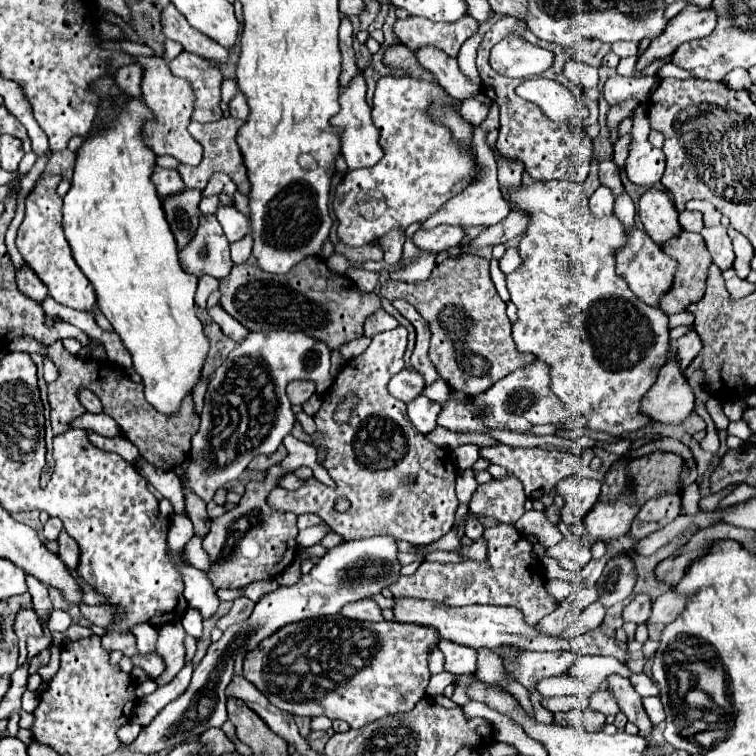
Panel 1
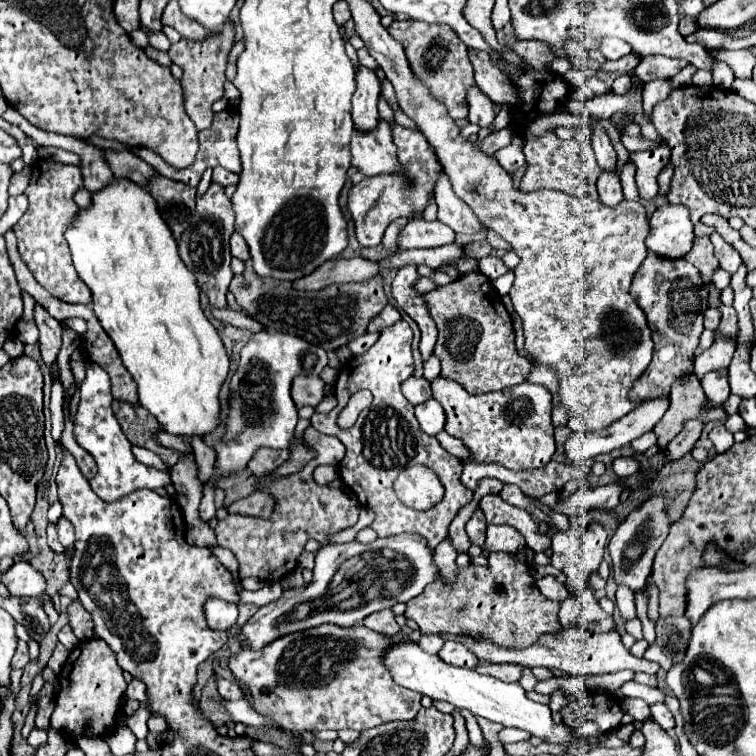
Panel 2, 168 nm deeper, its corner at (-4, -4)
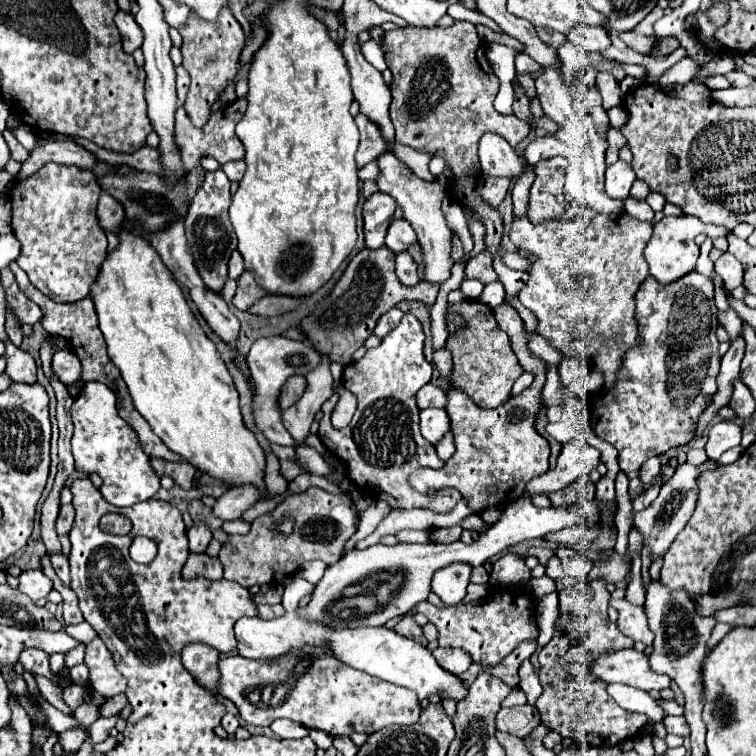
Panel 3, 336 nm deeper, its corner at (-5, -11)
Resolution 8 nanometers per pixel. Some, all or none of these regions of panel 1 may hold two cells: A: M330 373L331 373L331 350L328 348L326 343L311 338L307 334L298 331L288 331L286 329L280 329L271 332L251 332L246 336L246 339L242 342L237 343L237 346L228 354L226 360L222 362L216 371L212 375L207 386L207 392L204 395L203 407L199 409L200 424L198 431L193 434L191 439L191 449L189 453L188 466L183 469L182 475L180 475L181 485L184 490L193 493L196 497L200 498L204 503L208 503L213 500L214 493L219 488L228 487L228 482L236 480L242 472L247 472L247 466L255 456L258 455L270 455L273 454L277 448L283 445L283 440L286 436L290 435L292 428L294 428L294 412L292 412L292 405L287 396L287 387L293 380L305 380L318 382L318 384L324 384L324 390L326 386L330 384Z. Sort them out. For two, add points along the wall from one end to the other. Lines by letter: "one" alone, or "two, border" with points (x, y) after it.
A: one

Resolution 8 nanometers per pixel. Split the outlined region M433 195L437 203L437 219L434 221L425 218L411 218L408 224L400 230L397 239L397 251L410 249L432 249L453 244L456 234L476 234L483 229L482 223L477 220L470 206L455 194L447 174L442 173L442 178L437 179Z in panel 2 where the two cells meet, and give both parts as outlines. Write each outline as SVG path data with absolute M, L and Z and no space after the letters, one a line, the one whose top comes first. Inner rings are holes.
M447 174L437 179L433 195L437 203L437 219L454 230L456 234L476 234L483 229L470 206L455 194Z
M411 218L408 224L400 230L397 239L397 251L410 249L432 249L453 244L456 237L450 226L425 218Z

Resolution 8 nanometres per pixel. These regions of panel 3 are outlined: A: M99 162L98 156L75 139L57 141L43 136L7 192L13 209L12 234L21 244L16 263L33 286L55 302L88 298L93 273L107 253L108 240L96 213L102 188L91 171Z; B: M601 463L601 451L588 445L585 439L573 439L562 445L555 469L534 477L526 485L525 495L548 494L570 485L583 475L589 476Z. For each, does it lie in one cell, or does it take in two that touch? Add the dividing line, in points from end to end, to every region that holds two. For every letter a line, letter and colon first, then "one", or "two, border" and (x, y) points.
A: two, border (90, 170), (74, 164), (49, 161), (45, 162), (29, 178), (14, 182)
B: one

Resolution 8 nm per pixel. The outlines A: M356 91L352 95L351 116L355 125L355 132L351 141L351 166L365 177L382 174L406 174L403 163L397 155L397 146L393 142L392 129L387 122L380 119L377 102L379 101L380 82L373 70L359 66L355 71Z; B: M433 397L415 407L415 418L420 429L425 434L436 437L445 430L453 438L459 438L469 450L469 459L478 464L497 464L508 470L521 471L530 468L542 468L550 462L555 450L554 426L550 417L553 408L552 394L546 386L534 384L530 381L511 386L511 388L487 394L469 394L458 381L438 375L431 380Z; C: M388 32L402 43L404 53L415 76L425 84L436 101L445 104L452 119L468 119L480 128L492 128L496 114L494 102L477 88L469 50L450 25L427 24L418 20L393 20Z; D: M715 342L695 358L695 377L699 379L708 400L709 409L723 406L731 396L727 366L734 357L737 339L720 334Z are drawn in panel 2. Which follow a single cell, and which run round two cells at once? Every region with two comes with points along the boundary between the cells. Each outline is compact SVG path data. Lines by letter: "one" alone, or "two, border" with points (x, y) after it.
A: two, border (379, 118), (373, 130), (355, 131)
B: two, border (432, 397), (440, 404), (445, 414), (444, 429)
C: two, border (476, 87), (471, 87), (466, 92), (468, 118)
D: two, border (726, 369), (710, 370), (699, 379)

